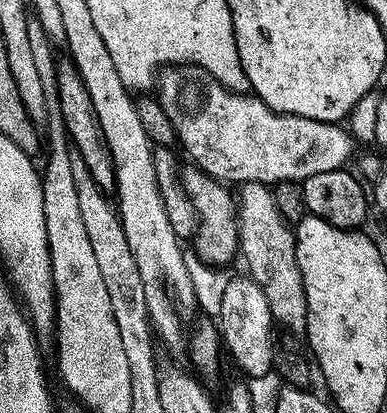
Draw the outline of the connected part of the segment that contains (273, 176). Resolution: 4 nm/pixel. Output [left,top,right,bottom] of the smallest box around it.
[157,64,353,184]

